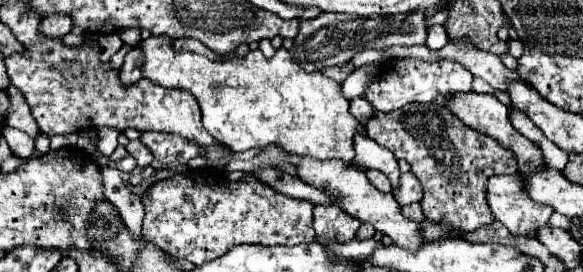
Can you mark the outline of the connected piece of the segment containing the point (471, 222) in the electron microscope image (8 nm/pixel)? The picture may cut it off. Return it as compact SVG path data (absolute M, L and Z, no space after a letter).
M432 103L408 105L394 113L378 113L368 121L366 129L370 139L390 149L396 159L406 159L412 165L412 173L424 187L422 211L428 221L440 223L444 219L450 227L462 231L476 231L494 223L486 201L488 179L500 173L518 173L514 155L494 139L472 131L446 107L434 107Z

